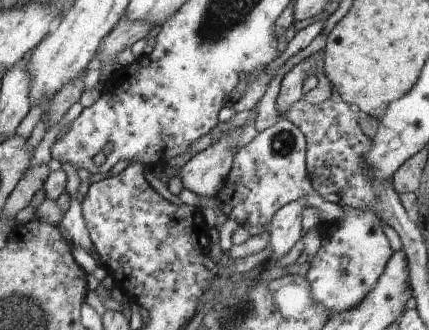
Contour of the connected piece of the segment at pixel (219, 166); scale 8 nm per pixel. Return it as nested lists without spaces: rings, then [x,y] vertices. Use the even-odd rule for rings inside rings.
[[[246,124],[244,128],[236,128],[223,136],[216,142],[208,146],[204,151],[195,154],[188,160],[187,164],[180,169],[179,178],[183,187],[199,196],[213,196],[217,198],[221,189],[225,186],[225,181],[232,171],[232,164],[236,160],[236,154],[241,148],[253,142],[260,132],[255,128],[255,124]]]

